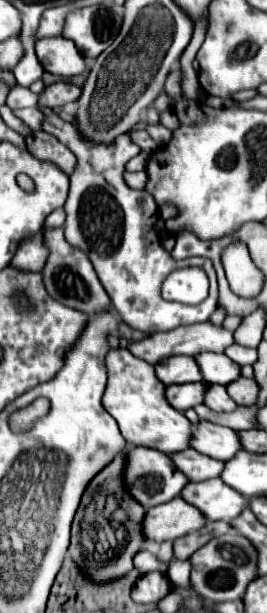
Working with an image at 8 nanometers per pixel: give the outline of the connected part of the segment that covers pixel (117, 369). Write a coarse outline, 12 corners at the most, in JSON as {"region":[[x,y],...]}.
{"region":[[129,349],[105,359],[103,407],[127,445],[191,447],[155,369]]}

